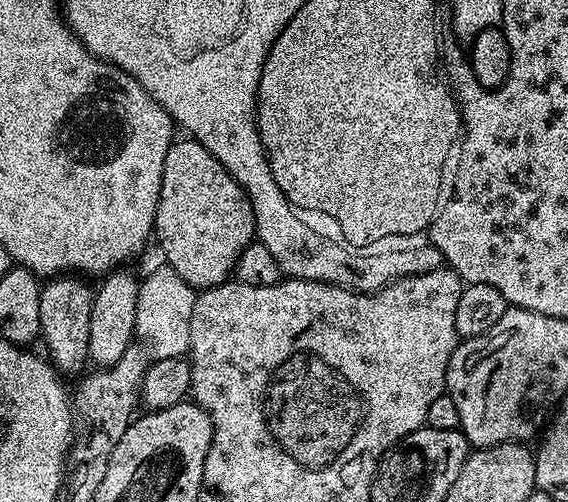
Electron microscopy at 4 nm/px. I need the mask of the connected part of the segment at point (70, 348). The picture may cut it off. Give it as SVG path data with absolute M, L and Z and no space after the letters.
M59 275L42 285L40 299L40 334L46 340L45 356L55 369L66 373L81 374L88 365L89 357L89 316L92 315L92 289L85 285L78 275Z

